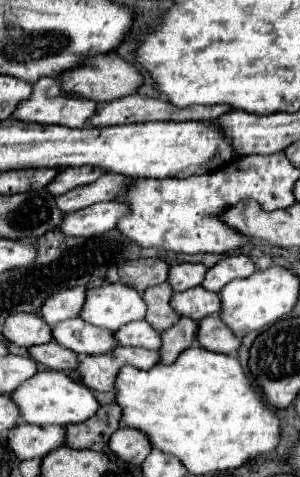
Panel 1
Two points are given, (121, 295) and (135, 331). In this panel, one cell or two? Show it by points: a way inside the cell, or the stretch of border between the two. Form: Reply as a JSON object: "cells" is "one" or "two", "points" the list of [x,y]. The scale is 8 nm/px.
{"cells":"two","points":[[113,333],[116,333],[116,330],[123,328],[126,324],[129,324],[130,322],[145,319]]}

